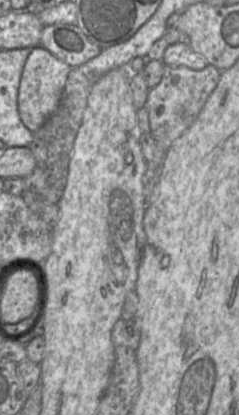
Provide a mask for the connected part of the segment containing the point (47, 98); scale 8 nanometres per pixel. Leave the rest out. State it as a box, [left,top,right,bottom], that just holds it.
[18,45,71,133]

